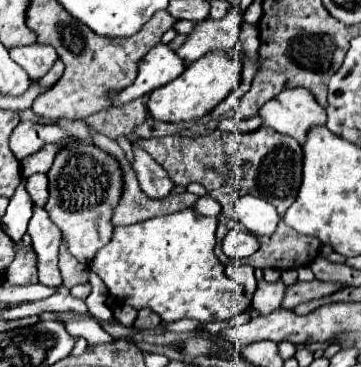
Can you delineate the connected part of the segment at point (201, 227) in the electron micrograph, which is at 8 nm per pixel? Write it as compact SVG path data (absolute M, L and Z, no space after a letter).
M184 209L174 215L152 217L130 227L116 227L112 241L94 255L90 269L104 281L108 293L116 301L130 305L134 309L148 307L160 315L162 323L172 323L186 317L196 321L232 319L234 315L250 307L252 297L250 295L246 297L244 287L224 273L224 265L216 257L214 253L216 225L218 219L198 215L192 209Z

